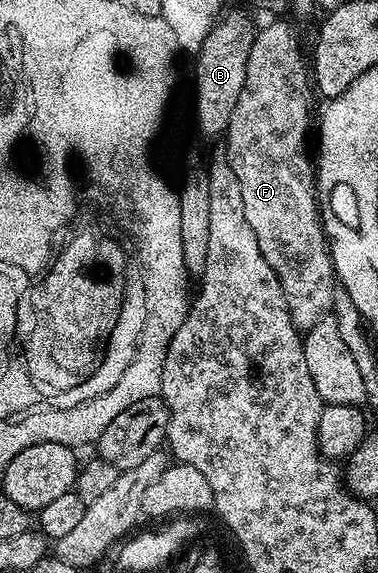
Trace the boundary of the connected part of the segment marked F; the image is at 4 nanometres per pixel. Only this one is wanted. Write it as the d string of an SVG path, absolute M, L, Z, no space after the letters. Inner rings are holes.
M273 19L270 25L265 25L261 30L256 31L249 47L249 58L246 63L246 82L243 83L243 89L239 94L239 101L231 113L229 126L224 129L223 140L225 139L225 153L227 164L235 175L239 175L239 187L243 187L243 211L247 215L247 223L251 223L251 231L255 231L255 239L259 239L259 251L263 251L263 259L271 263L279 283L283 287L283 295L287 299L287 307L294 325L298 330L308 331L322 320L332 310L332 295L339 286L337 271L333 269L333 255L330 242L327 240L327 229L317 218L317 200L318 194L315 192L315 169L304 157L305 140L309 137L309 89L311 93L311 75L307 70L307 57L301 54L301 45L297 42L297 33L288 25L285 19Z

